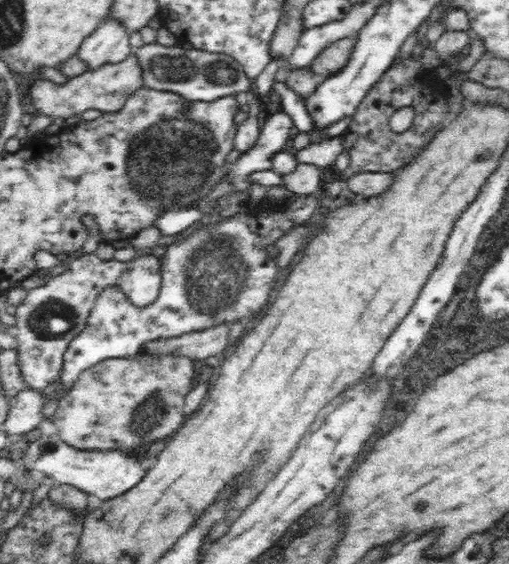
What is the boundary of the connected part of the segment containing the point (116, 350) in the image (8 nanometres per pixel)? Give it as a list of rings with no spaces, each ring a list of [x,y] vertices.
[[[313,193],[309,196],[295,194],[288,201],[269,205],[264,205],[262,201],[255,207],[247,205],[248,209],[245,212],[223,218],[217,225],[209,224],[205,228],[193,228],[181,241],[165,247],[166,253],[161,263],[163,266],[161,293],[151,305],[143,309],[130,305],[118,287],[107,287],[97,297],[97,303],[93,305],[85,330],[72,340],[63,355],[63,373],[61,373],[61,379],[57,381],[61,388],[43,392],[47,396],[47,401],[52,399],[58,401],[85,370],[103,362],[104,359],[135,356],[140,348],[151,340],[177,337],[191,331],[203,331],[207,327],[221,325],[221,323],[240,321],[243,324],[258,315],[269,303],[269,294],[278,279],[279,266],[275,263],[275,259],[267,256],[266,248],[275,246],[274,241],[291,227],[311,220],[317,206],[317,196]]]

